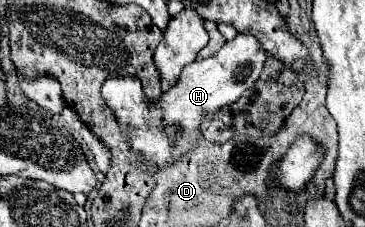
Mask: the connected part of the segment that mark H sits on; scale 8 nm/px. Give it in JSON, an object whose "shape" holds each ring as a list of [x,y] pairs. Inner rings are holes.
{"shape":[[[237,34],[231,42],[225,42],[215,56],[185,66],[177,84],[155,100],[145,96],[143,86],[135,76],[107,78],[101,86],[101,96],[111,108],[129,148],[135,154],[141,154],[141,166],[155,166],[161,170],[197,148],[203,120],[219,112],[223,106],[237,102],[241,94],[257,82],[265,60],[265,50],[251,34]],[[169,126],[177,128],[175,142],[169,138]]]}

